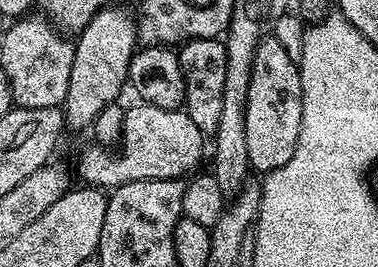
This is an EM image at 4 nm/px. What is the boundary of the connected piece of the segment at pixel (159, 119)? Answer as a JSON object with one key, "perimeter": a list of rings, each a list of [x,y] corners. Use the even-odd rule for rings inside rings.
{"perimeter":[[[138,102],[136,106],[126,110],[119,136],[121,148],[118,151],[109,151],[113,149],[105,145],[92,145],[82,153],[77,163],[82,184],[112,189],[131,181],[180,179],[198,170],[203,136],[199,129],[195,129],[195,121],[187,117],[185,110],[159,109],[143,102]]]}

